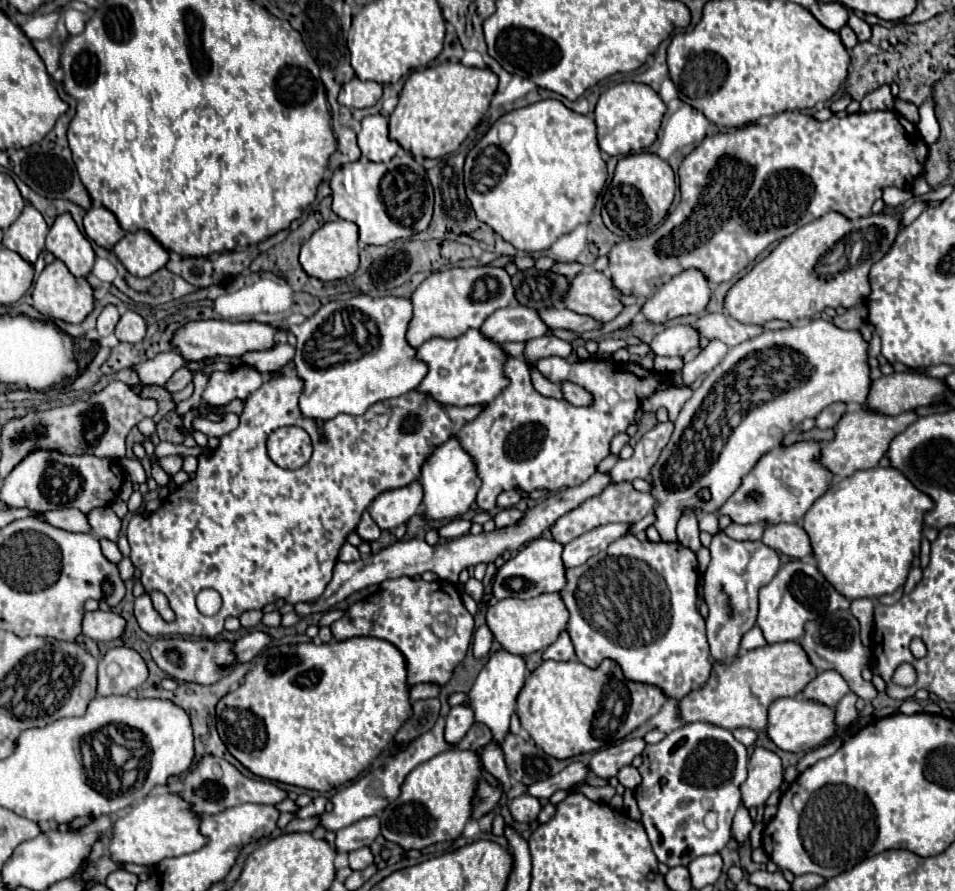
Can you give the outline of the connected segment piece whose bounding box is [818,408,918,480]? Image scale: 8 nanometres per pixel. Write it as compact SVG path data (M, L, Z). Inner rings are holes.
M864 408L846 412L834 426L834 438L822 446L818 462L826 470L830 470L838 480L852 476L856 470L874 468L878 460L886 454L888 440L892 440L892 436L908 428L908 424L912 424L912 420L916 418L918 416L914 412L902 412L898 416L880 416L878 412L868 412Z

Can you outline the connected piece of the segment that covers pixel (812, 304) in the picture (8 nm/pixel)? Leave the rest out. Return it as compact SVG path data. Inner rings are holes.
M888 208L886 212L876 216L870 214L864 220L848 220L840 216L838 212L828 212L826 216L798 228L794 234L784 238L764 260L760 260L748 274L744 274L726 294L724 298L724 310L734 320L742 324L764 324L768 320L786 320L786 322L798 322L812 318L816 312L822 312L824 308L852 308L862 304L868 298L868 272L870 266L888 252L888 248L894 244L896 236L900 232L898 222L898 208Z

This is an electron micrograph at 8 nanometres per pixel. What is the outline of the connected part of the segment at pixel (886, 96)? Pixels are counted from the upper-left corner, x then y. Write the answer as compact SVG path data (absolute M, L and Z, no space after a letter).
M884 84L876 88L874 92L866 94L862 100L862 112L874 112L874 110L892 110L894 108L894 96L890 92L890 86Z

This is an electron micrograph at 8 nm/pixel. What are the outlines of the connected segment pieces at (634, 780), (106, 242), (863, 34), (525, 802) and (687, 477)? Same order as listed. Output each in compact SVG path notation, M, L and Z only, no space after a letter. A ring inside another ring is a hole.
M624 766L624 768L618 772L616 778L620 780L620 784L622 784L624 788L630 788L630 790L634 790L634 788L640 784L640 772L638 772L634 766Z
M94 206L86 212L84 216L84 232L90 240L94 240L98 246L112 250L118 240L124 238L124 230L120 228L116 216L104 208L104 206Z
M850 14L850 20L848 20L848 26L856 32L856 36L858 36L858 42L866 42L866 40L870 40L870 24L866 22L866 20L862 20L862 18L858 18L856 14Z
M522 794L510 802L510 814L516 822L534 822L540 812L540 802L534 796Z
M812 320L804 326L790 326L784 330L766 330L760 336L746 340L732 348L726 358L712 370L710 376L694 390L694 396L680 410L674 432L658 462L650 470L652 496L656 500L654 528L664 542L676 542L676 524L684 510L694 508L700 512L718 512L720 506L736 492L742 478L754 468L754 464L776 448L782 438L798 426L804 418L814 418L828 404L860 404L870 384L870 368L866 364L868 344L856 330L840 330L832 322ZM766 350L776 350L780 366L766 366ZM700 490L710 490L710 500L698 496Z

